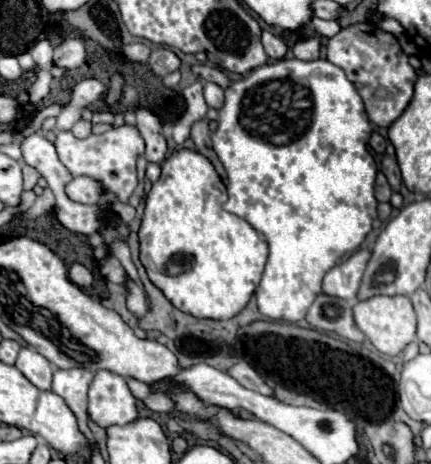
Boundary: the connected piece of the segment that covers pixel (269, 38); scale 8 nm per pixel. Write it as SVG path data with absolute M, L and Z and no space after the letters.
M267 30L261 34L261 44L263 44L263 48L265 48L267 56L269 56L269 58L273 58L273 60L283 58L283 56L285 56L285 52L287 52L285 42L283 42L279 36L275 36L275 34L267 32Z

